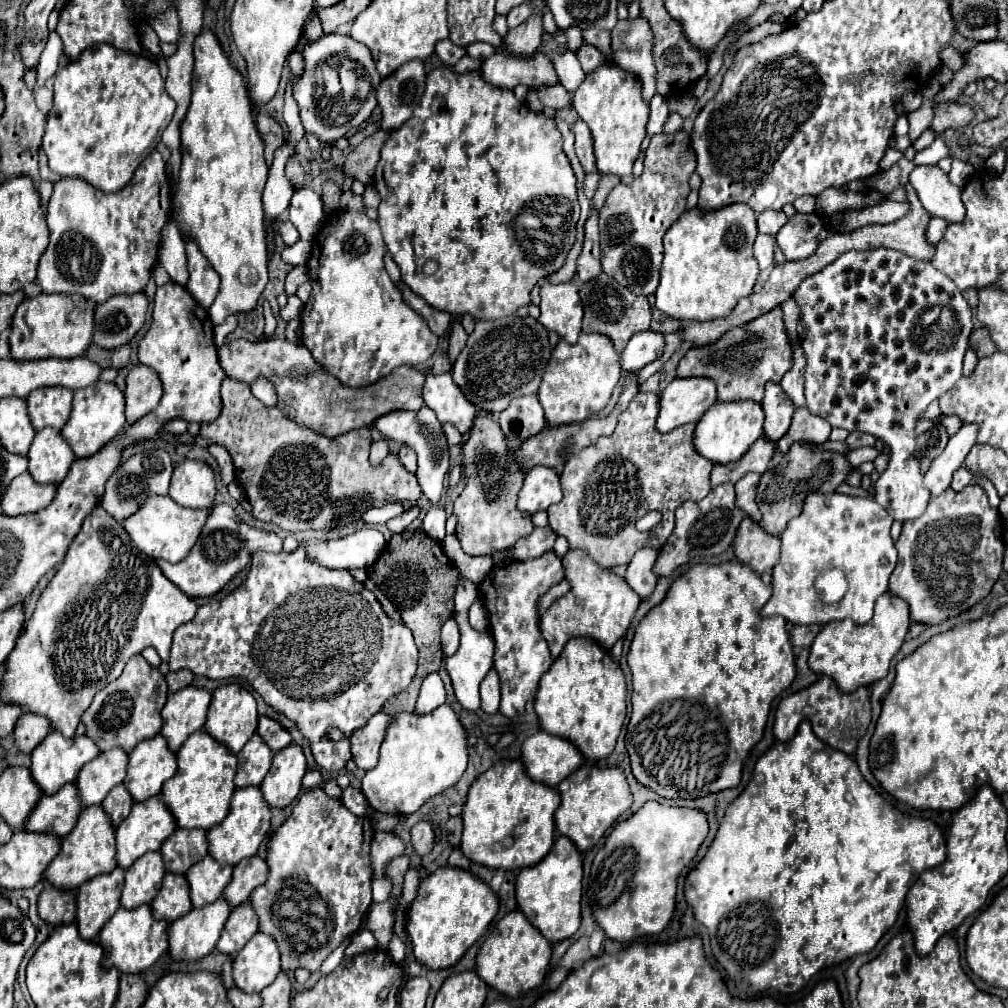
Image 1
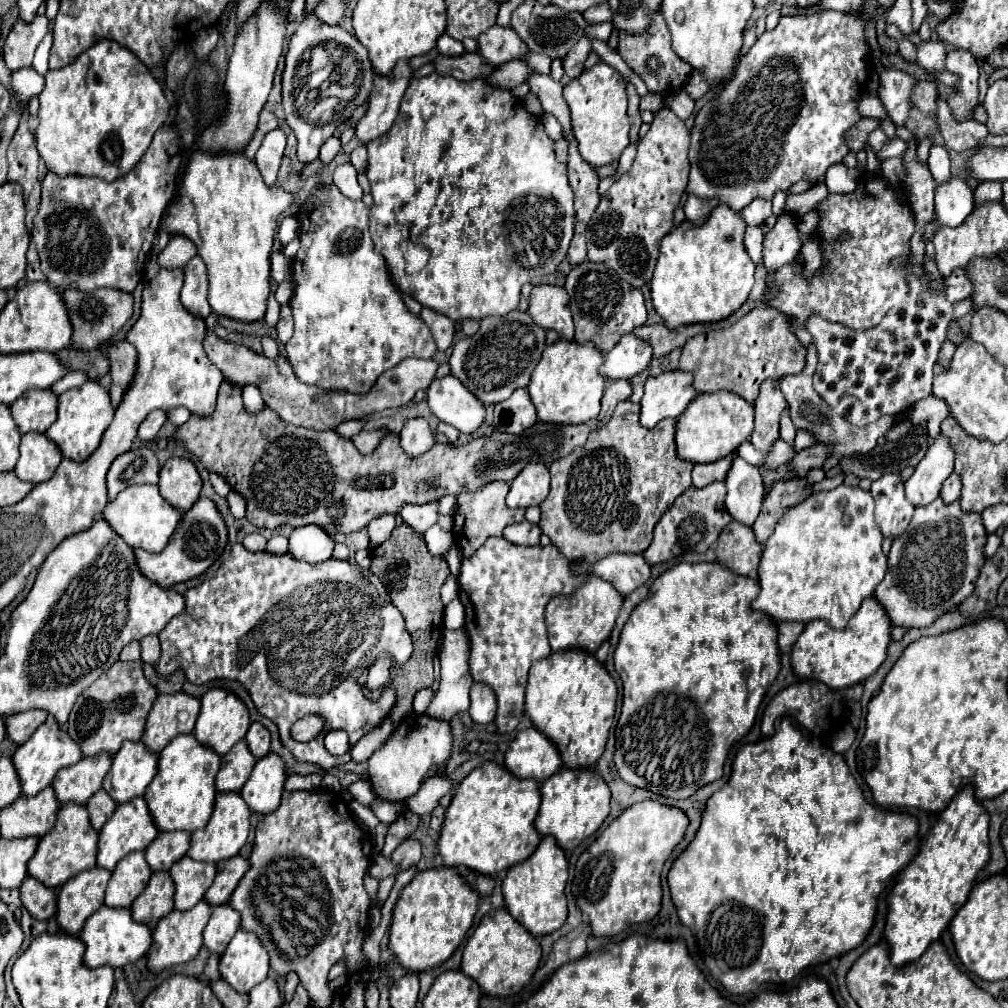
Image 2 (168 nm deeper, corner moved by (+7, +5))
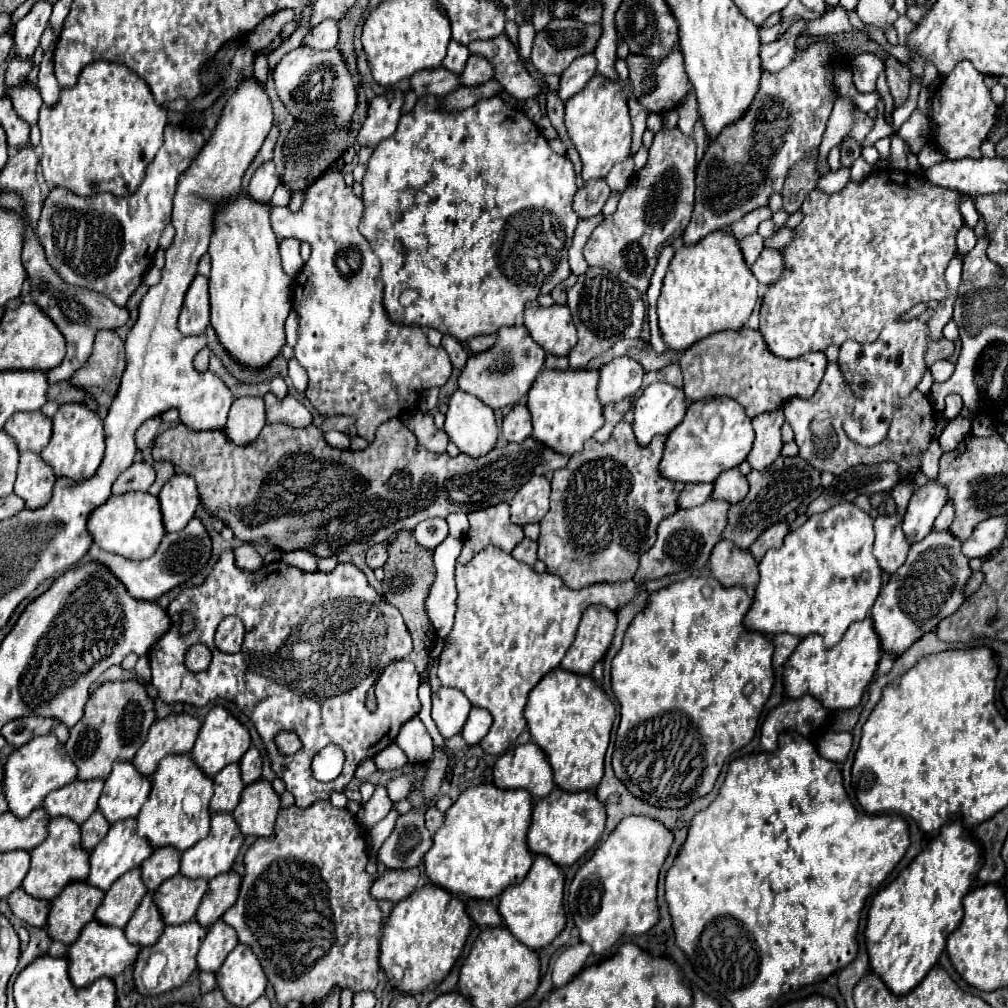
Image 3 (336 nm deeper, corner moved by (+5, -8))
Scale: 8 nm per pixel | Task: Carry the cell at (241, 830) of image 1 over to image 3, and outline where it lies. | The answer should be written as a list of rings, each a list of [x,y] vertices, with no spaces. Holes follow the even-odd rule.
[[[213,814],[209,834],[203,840],[199,840],[193,848],[189,848],[181,854],[181,870],[179,872],[191,880],[195,880],[195,878],[211,880],[217,874],[229,872],[239,850],[241,850],[241,844],[243,844],[243,834],[235,826],[233,816],[231,814]]]

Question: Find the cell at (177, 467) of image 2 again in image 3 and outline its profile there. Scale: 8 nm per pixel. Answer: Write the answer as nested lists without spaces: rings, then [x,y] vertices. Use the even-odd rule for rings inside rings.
[[[173,476],[159,492],[159,504],[163,512],[163,526],[167,532],[177,532],[187,526],[199,506],[197,486],[191,476]]]

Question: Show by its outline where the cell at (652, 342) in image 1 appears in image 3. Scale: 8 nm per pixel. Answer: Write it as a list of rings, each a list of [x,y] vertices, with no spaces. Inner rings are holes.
[[[629,356],[613,358],[611,362],[603,364],[599,368],[599,402],[603,406],[611,402],[621,402],[623,398],[633,398],[637,390],[641,388],[645,370],[635,360],[629,360]]]

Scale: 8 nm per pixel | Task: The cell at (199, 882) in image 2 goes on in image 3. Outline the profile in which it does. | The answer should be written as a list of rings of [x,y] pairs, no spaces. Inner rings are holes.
[[[175,874],[153,892],[153,900],[157,900],[155,904],[163,916],[163,922],[175,926],[195,918],[205,892],[207,880],[189,880],[181,874]]]

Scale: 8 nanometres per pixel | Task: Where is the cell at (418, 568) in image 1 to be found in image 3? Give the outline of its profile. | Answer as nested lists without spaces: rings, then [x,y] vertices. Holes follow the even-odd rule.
[[[401,530],[397,538],[389,544],[389,560],[383,566],[385,578],[383,578],[383,596],[389,604],[399,608],[403,614],[403,620],[413,636],[413,650],[409,652],[407,660],[411,660],[419,672],[427,670],[429,664],[429,648],[435,642],[435,628],[429,622],[429,616],[425,612],[425,594],[429,594],[429,584],[433,582],[433,560],[431,552],[423,546],[419,546],[413,540],[413,534],[409,530]]]

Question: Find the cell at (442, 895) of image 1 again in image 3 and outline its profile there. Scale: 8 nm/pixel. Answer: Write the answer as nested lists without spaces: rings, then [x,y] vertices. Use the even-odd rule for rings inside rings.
[[[425,884],[395,904],[387,916],[379,938],[379,966],[399,992],[419,994],[449,974],[465,946],[469,930],[471,918],[465,902],[441,886]]]

